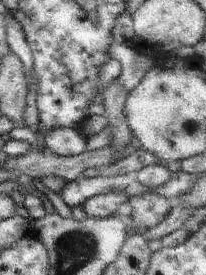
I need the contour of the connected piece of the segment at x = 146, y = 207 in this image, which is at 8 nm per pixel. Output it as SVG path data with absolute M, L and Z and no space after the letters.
M145 192L130 198L128 205L132 210L130 216L135 226L149 229L166 218L172 208L172 200L159 194Z

